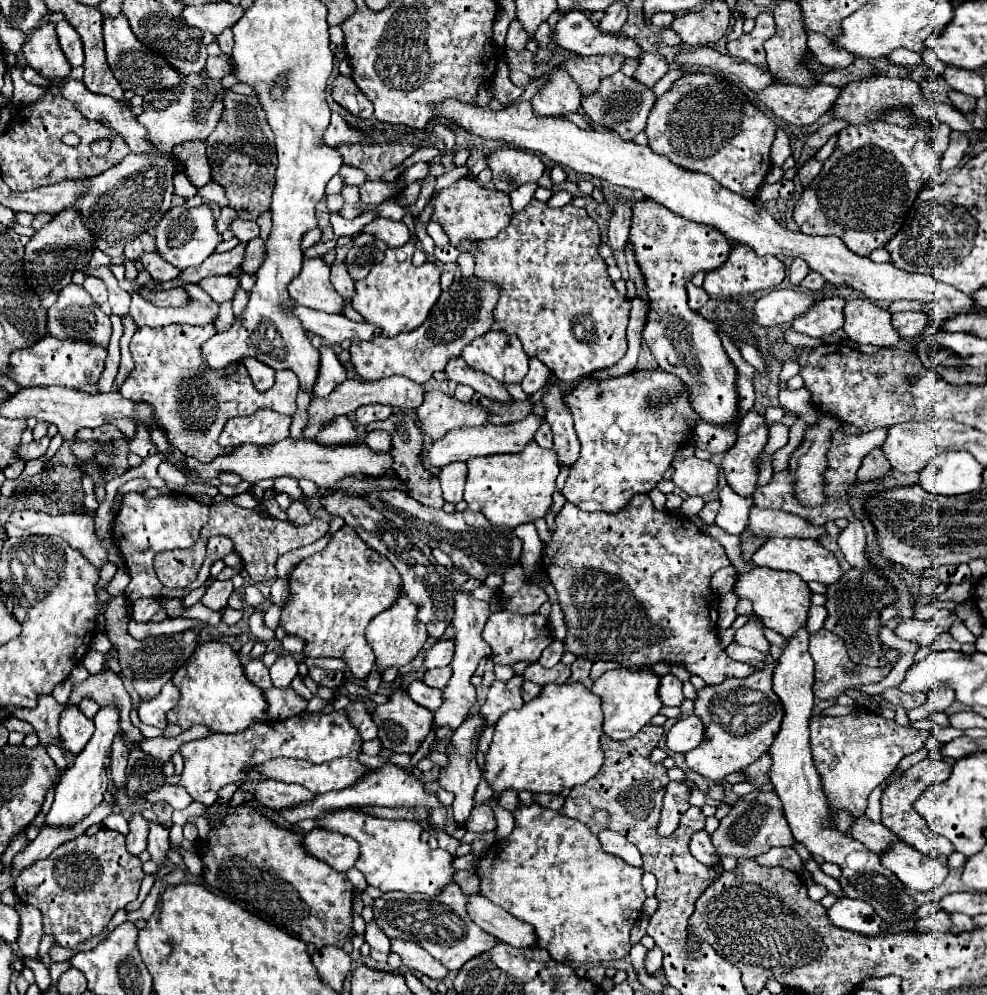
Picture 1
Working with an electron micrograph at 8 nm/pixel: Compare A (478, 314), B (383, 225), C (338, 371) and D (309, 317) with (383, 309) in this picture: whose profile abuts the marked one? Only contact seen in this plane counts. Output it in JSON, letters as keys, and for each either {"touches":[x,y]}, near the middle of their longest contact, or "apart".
{"A":{"touches":[415,328]},"B":{"touches":[409,235]},"C":"apart","D":{"touches":[374,326]}}

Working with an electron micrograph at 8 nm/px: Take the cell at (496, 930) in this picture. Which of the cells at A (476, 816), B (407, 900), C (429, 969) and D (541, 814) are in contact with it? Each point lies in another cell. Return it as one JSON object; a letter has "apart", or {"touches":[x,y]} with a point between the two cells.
{"A":"apart","B":{"touches":[474,921]},"C":"apart","D":{"touches":[511,915]}}

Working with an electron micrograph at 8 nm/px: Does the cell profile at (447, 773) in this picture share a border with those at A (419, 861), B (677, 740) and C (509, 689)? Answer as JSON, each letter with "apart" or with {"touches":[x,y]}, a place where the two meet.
{"A":"apart","B":"apart","C":{"touches":[483,718]}}

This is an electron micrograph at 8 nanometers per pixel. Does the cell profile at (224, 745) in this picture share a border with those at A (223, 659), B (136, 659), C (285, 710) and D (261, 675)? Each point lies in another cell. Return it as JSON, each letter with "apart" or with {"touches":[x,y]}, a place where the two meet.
{"A":{"touches":[240,731]},"B":"apart","C":{"touches":[284,719]},"D":"apart"}

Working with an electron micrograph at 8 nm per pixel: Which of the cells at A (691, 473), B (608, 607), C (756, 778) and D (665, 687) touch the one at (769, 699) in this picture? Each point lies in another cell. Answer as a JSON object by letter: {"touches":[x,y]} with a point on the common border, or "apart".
{"A":"apart","B":{"touches":[734,676]},"C":{"touches":[753,760]},"D":{"touches":[682,691]}}

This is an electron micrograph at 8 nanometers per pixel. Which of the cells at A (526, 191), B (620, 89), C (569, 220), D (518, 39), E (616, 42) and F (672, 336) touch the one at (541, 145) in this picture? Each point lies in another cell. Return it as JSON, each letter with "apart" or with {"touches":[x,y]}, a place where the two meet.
{"A":"apart","B":{"touches":[620,135]},"C":"apart","D":"apart","E":"apart","F":{"touches":[688,219]}}

